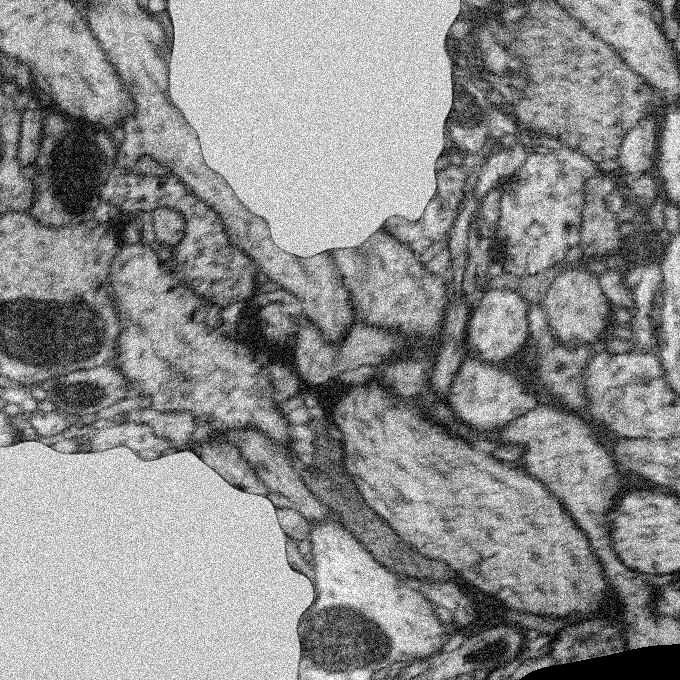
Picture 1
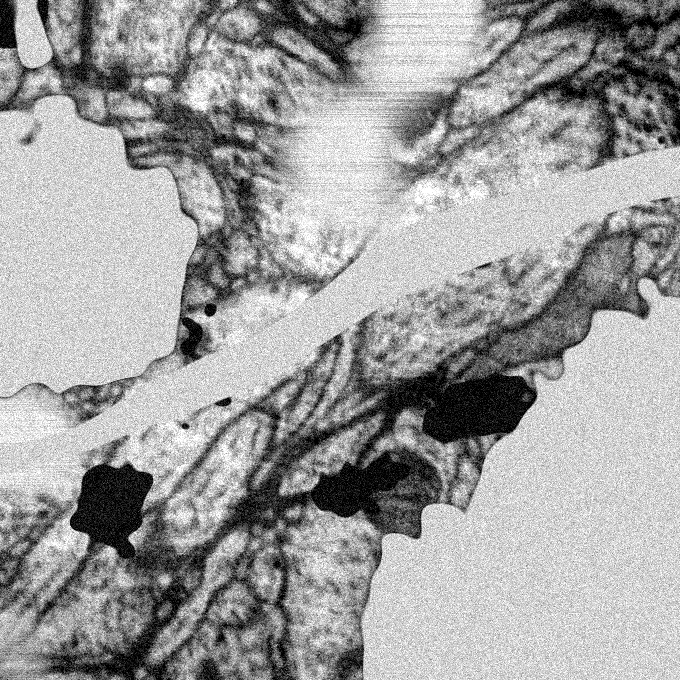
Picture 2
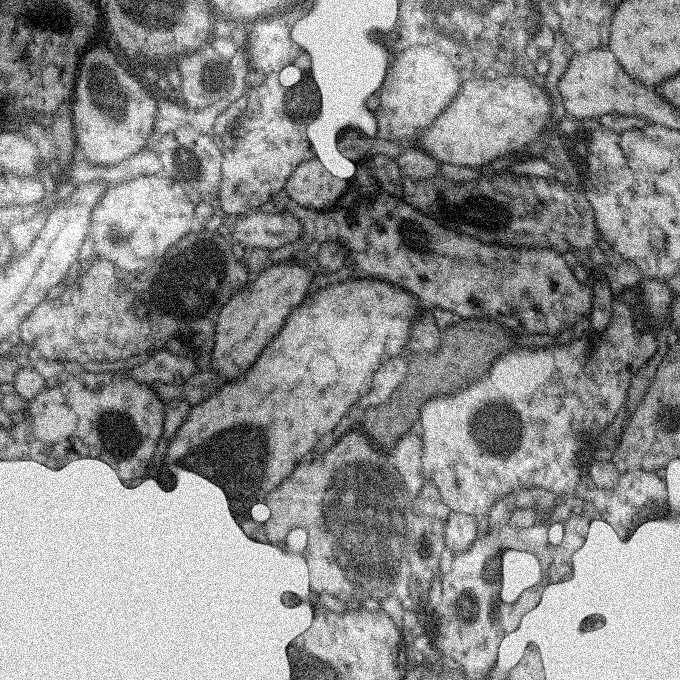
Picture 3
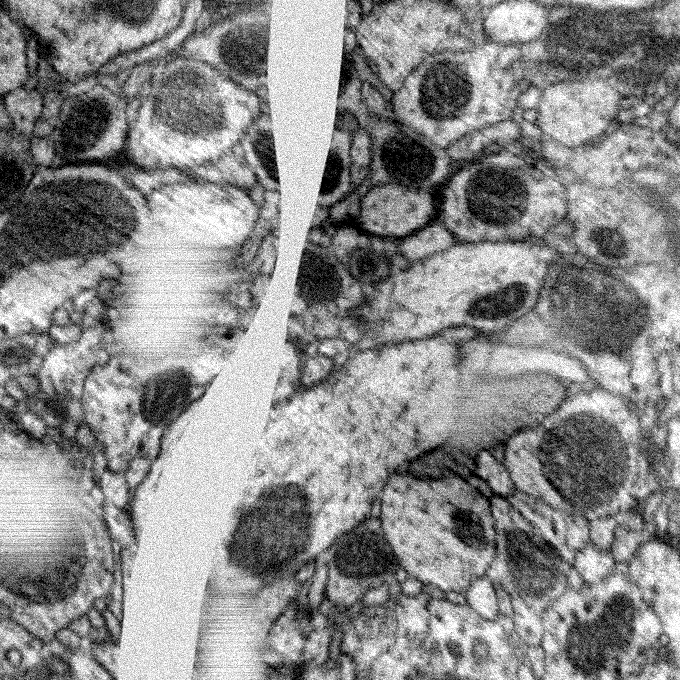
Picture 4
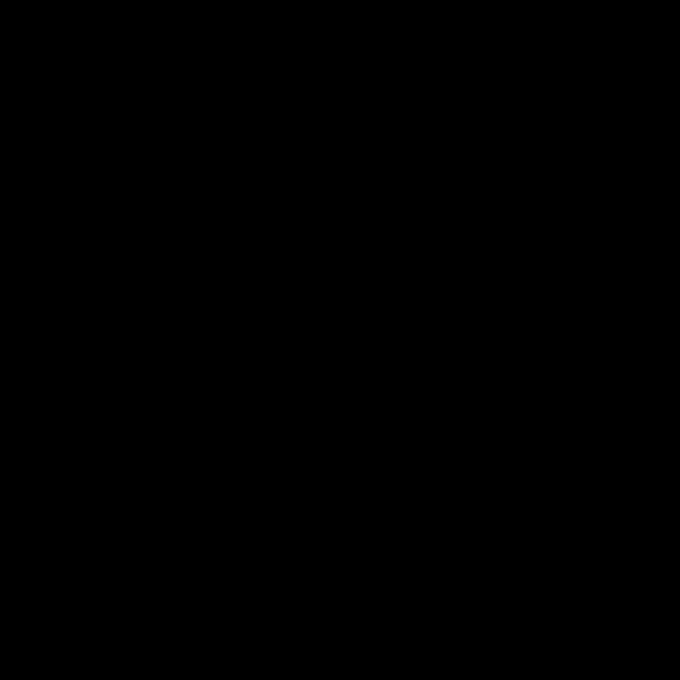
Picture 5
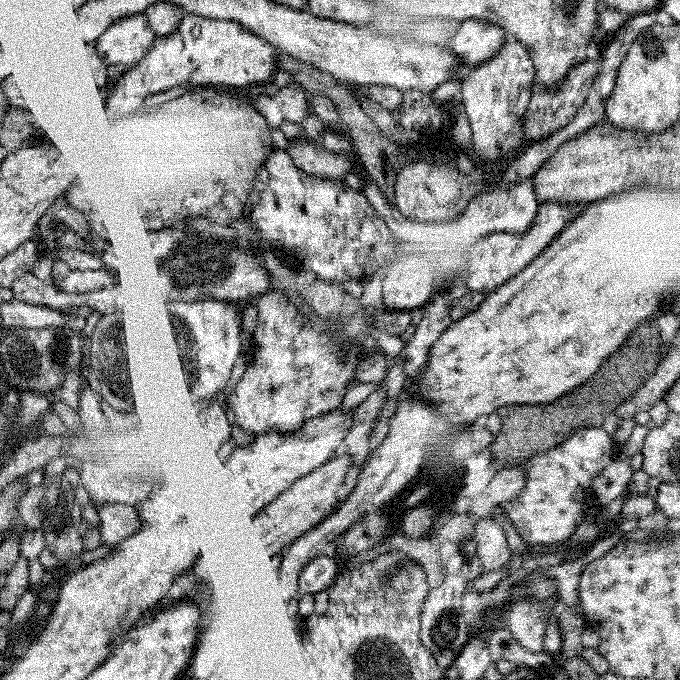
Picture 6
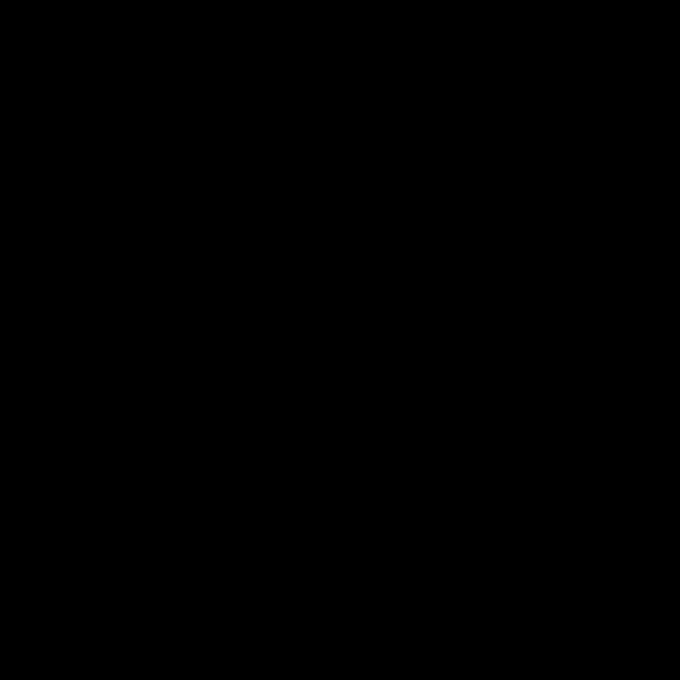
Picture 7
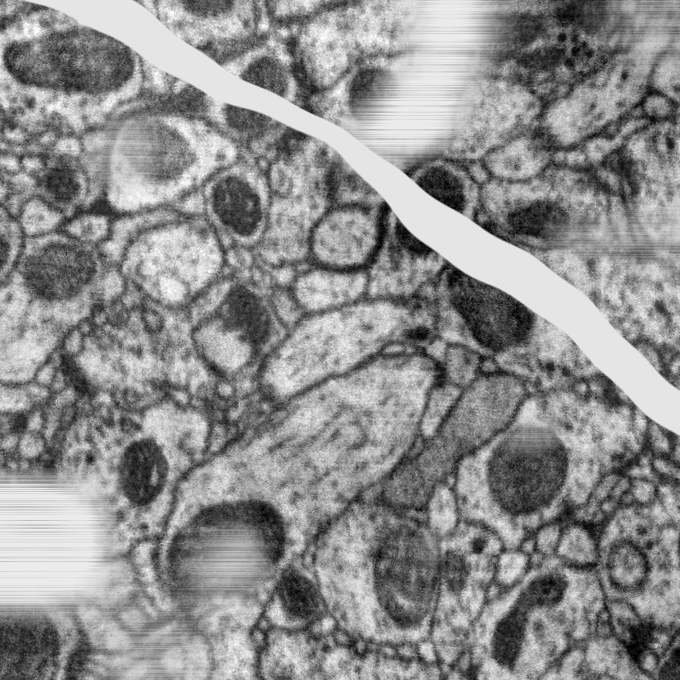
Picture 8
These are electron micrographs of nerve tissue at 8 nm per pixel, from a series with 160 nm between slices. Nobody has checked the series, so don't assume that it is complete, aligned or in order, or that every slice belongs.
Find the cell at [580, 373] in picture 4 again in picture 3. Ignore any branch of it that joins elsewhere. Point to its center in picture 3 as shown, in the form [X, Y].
[391, 376]

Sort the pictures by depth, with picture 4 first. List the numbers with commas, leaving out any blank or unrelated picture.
4, 8, 3, 2, 6, 1

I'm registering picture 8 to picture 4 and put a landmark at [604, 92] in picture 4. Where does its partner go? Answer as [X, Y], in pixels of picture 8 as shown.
[528, 79]

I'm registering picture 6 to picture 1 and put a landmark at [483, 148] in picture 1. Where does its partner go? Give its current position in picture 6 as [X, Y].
[260, 272]

